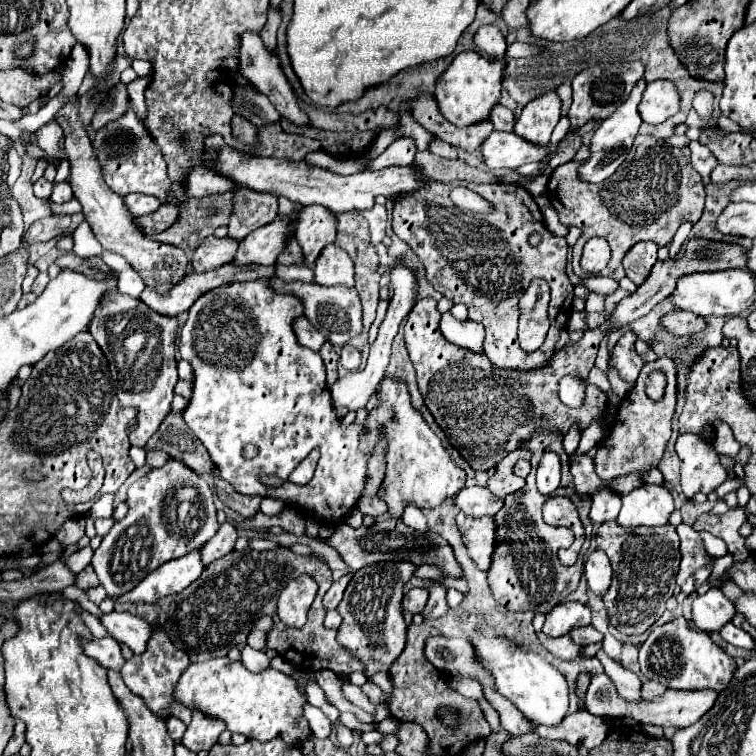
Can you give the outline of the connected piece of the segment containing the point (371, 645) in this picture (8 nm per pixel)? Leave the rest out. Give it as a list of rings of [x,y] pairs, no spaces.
[[[383,561],[363,567],[361,571],[355,571],[353,579],[349,581],[345,589],[345,597],[339,603],[339,615],[343,617],[339,625],[339,645],[347,651],[353,651],[353,655],[365,665],[363,675],[371,679],[377,671],[389,671],[391,663],[401,655],[407,639],[407,623],[403,619],[401,611],[401,599],[403,599],[403,587],[405,583],[415,575],[417,565],[411,561]]]

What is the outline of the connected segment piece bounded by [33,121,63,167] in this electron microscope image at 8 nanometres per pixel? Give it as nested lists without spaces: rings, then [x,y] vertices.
[[[50,121],[43,125],[41,129],[38,129],[33,134],[33,137],[37,146],[43,149],[47,155],[55,158],[56,161],[53,161],[53,165],[57,167],[61,162],[61,149],[59,147],[59,142],[63,138],[61,127]]]

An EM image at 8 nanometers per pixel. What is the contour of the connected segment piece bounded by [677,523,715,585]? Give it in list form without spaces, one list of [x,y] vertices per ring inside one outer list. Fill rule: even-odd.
[[[681,523],[681,525],[677,527],[677,533],[679,533],[679,551],[681,553],[677,585],[683,585],[689,575],[693,575],[697,569],[707,567],[707,565],[709,565],[711,561],[715,561],[715,559],[711,559],[711,555],[709,555],[707,549],[703,547],[703,541],[701,541],[699,533],[697,533],[691,525]],[[687,529],[691,529],[695,535],[693,535],[693,537],[683,537],[683,531],[687,531]]]

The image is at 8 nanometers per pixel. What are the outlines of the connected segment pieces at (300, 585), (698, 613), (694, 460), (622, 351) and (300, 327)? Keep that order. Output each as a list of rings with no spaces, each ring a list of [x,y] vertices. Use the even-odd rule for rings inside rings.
[[[301,575],[287,583],[287,587],[279,595],[279,619],[285,625],[301,627],[307,621],[307,611],[315,599],[318,584],[309,577]]]
[[[711,587],[707,593],[697,595],[691,603],[693,623],[705,631],[719,631],[725,623],[735,617],[733,603],[721,593],[721,589]]]
[[[693,433],[679,435],[675,451],[681,459],[681,489],[687,497],[693,493],[711,493],[727,479],[727,471],[721,469],[715,447],[703,437]]]
[[[627,329],[609,355],[609,367],[615,369],[617,375],[627,383],[635,383],[643,365],[641,357],[635,351],[635,341],[637,341],[637,335],[631,329]]]
[[[299,317],[295,321],[295,335],[297,335],[297,341],[305,347],[309,347],[311,351],[319,351],[321,345],[325,343],[325,337],[305,319],[305,317]]]

